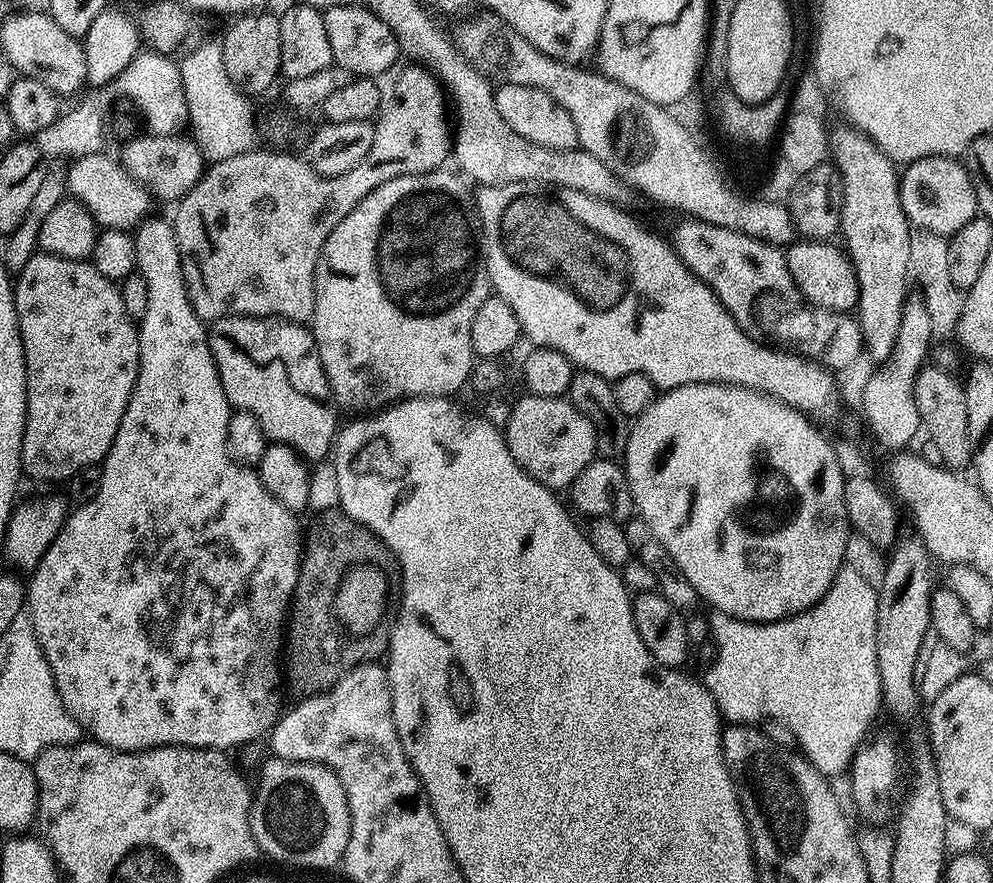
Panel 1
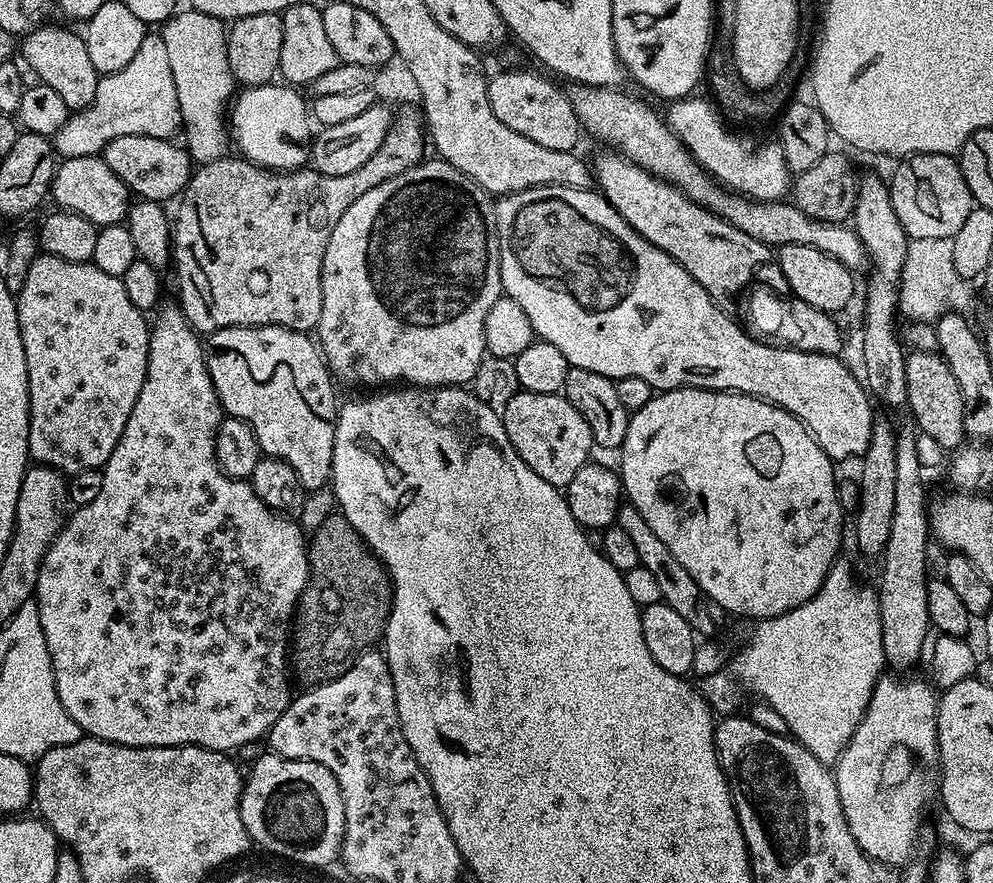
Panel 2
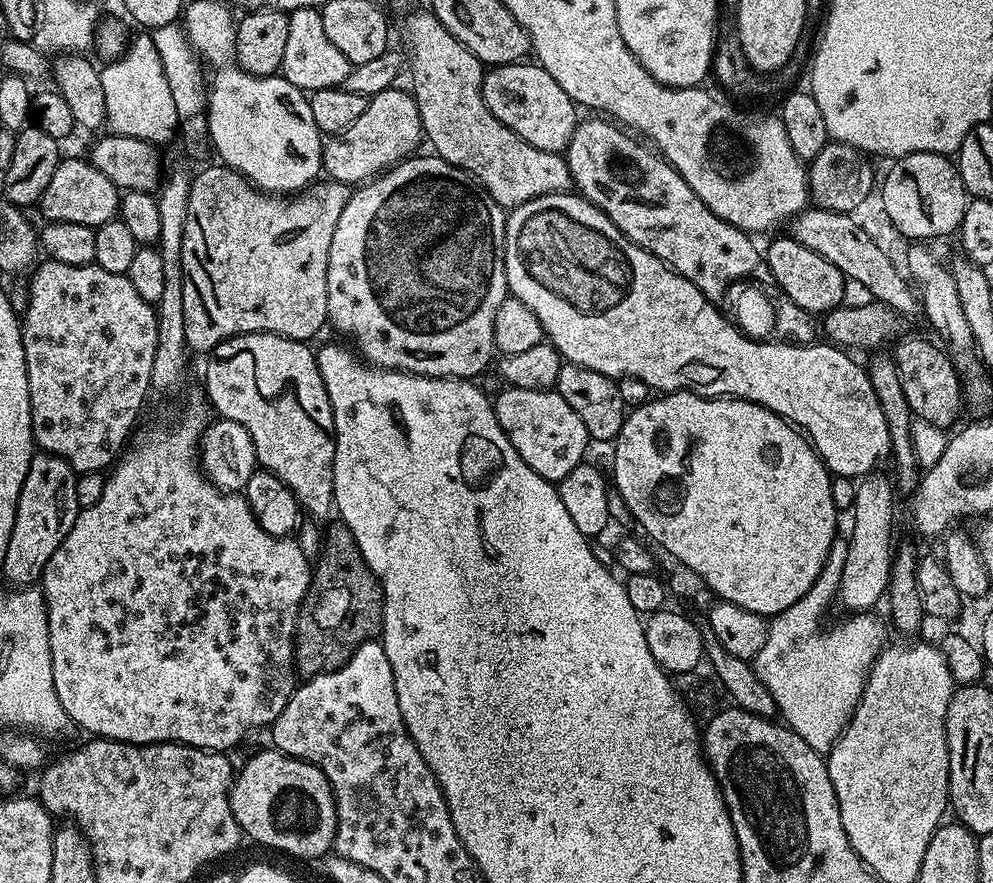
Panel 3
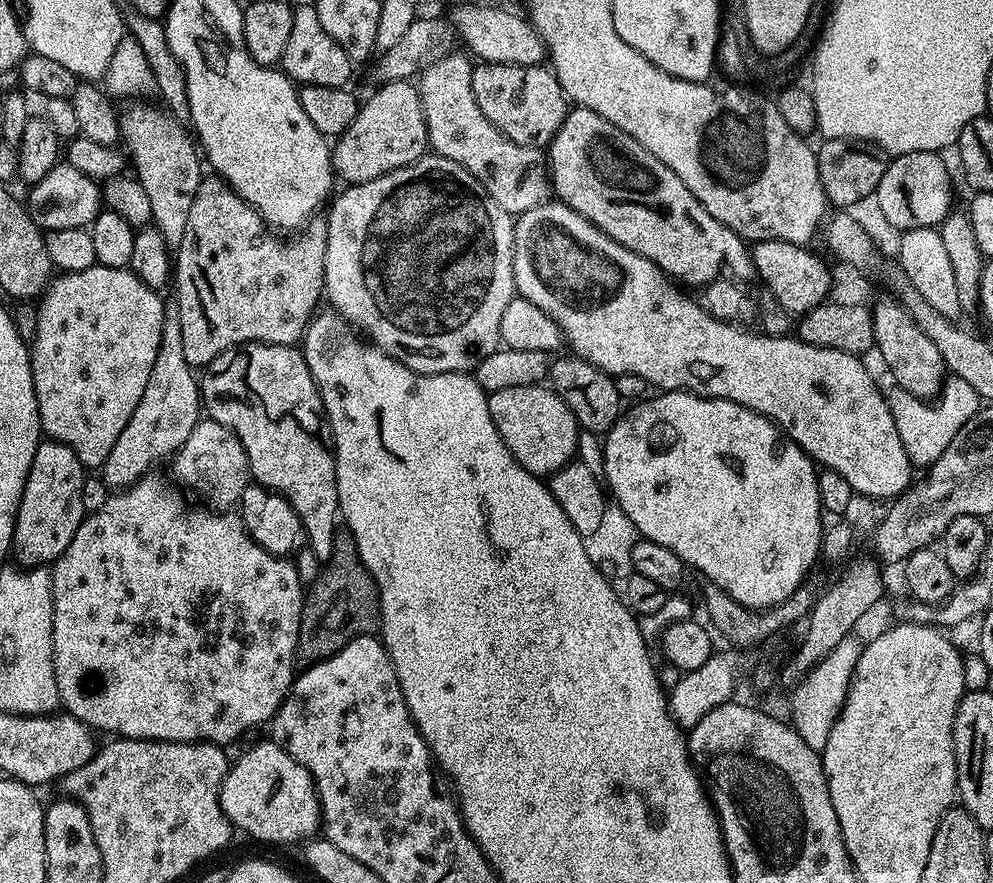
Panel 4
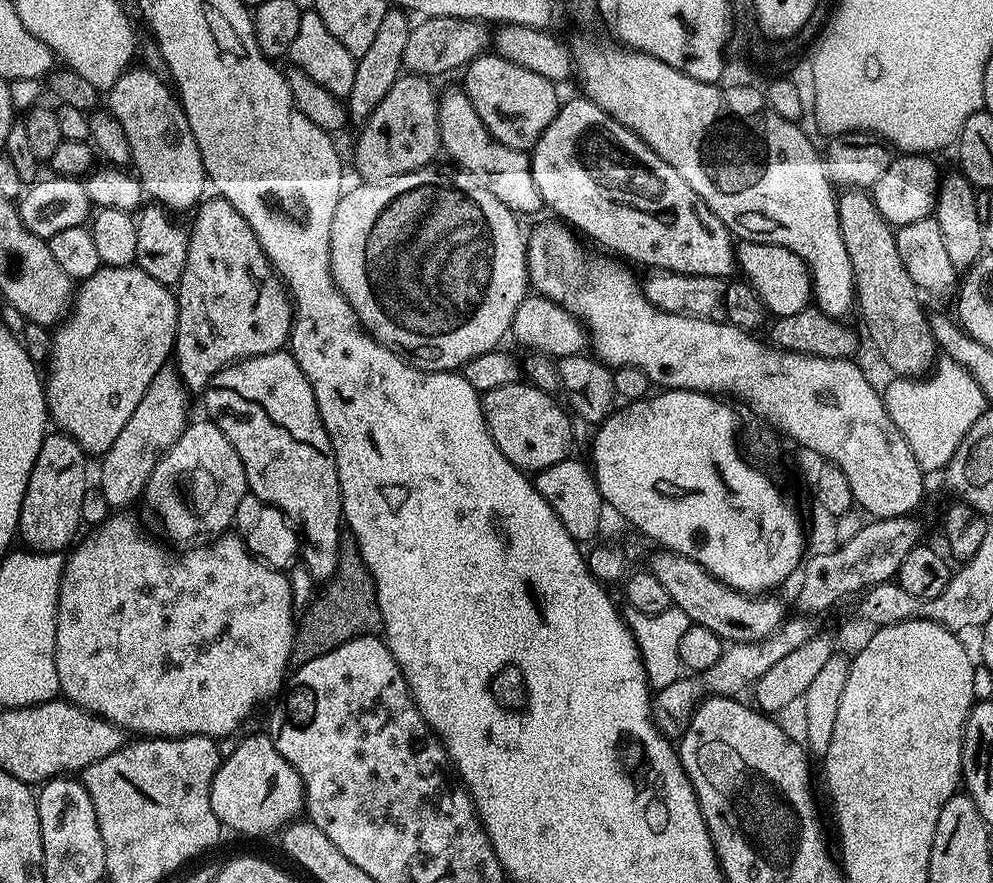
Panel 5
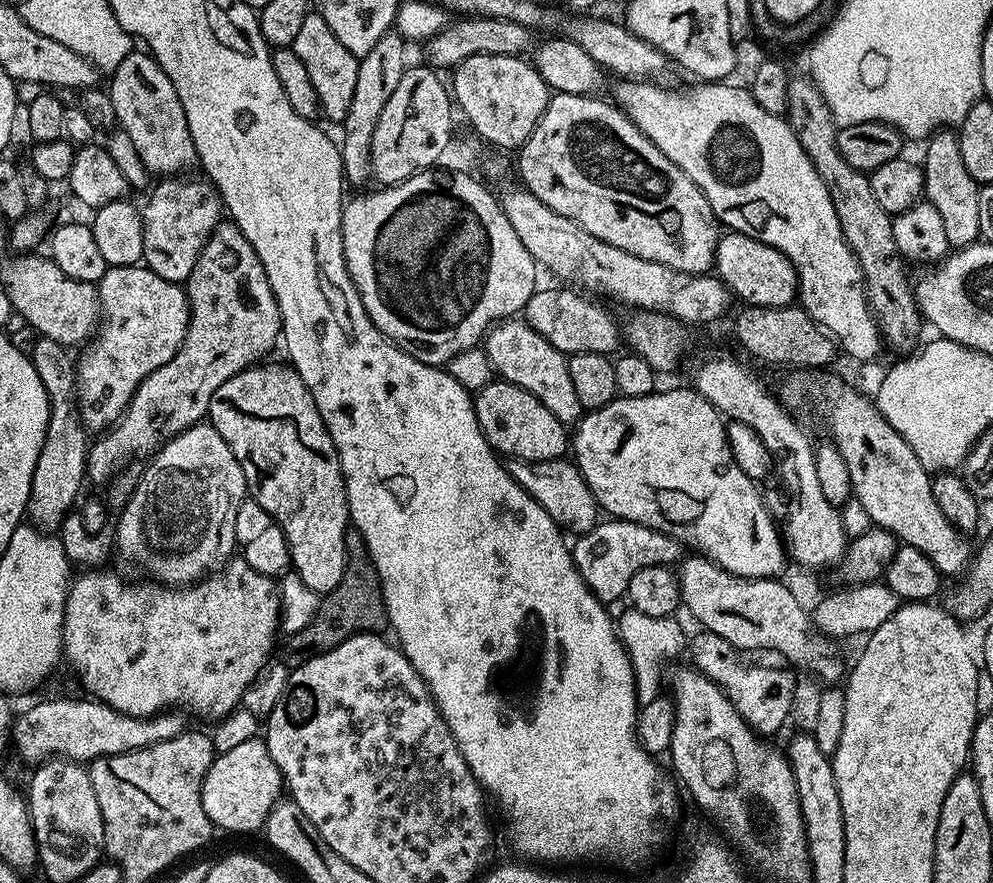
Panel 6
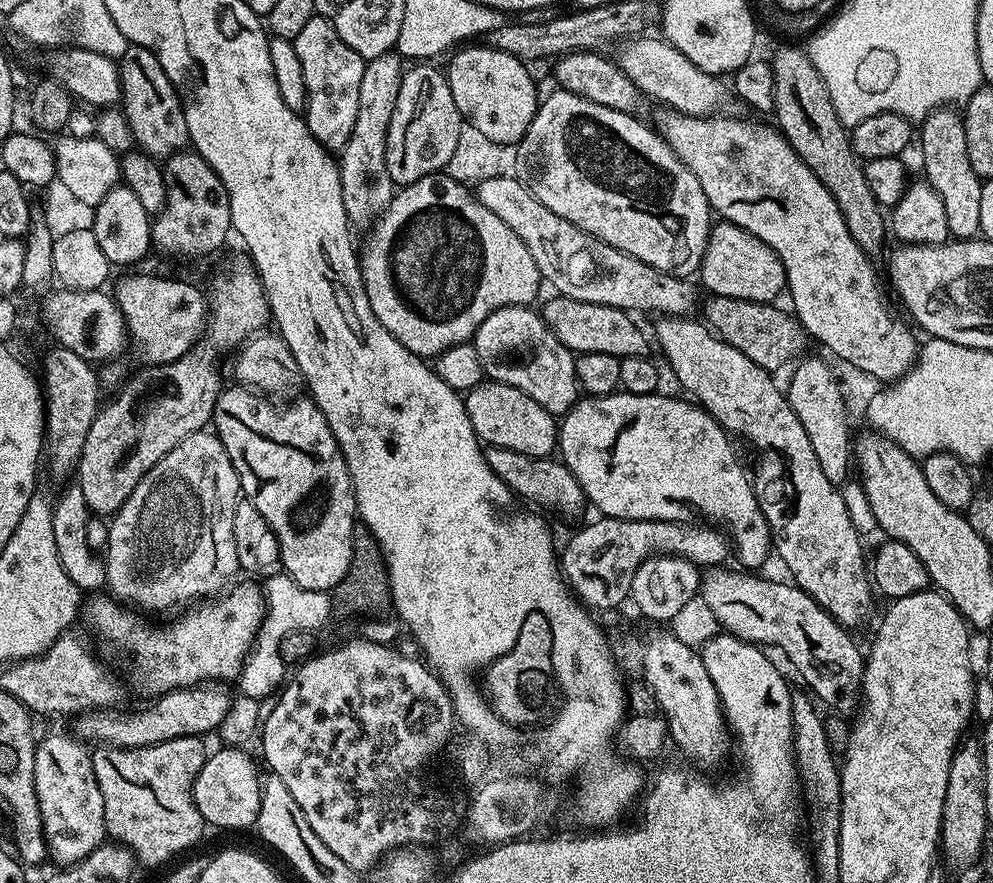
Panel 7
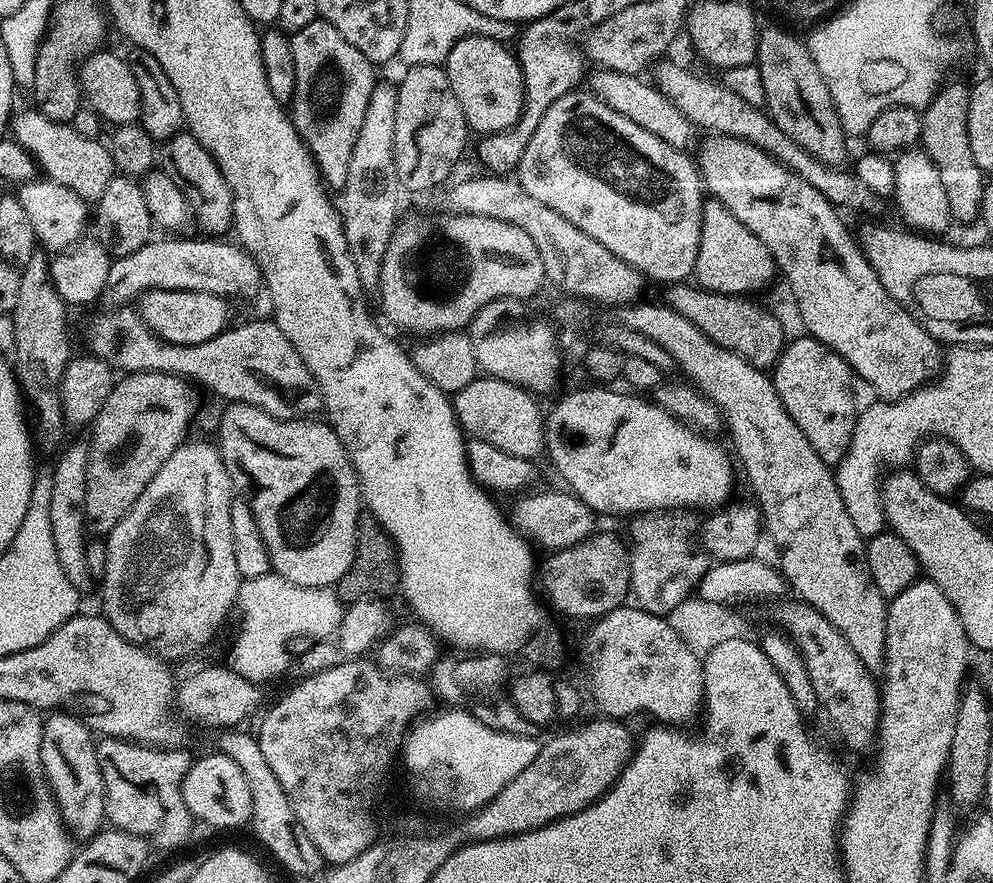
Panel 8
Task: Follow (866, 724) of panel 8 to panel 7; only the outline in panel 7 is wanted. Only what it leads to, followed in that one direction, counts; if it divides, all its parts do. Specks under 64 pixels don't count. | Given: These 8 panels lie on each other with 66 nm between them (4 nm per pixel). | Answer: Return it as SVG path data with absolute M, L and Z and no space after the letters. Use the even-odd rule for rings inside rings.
M712 566L700 581L698 596L710 606L719 627L749 644L773 644L792 663L793 670L808 683L807 691L825 709L832 708L828 710L835 715L851 717L862 699L866 659L862 648L860 652L859 646L852 641L853 633L795 583L763 580L756 576L760 574L739 571L731 572L728 566Z

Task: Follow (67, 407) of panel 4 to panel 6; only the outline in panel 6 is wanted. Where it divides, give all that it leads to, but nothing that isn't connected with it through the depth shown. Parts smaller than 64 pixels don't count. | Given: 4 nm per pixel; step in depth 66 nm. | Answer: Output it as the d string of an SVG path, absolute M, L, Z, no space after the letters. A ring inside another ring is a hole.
M131 264L130 266L118 266L117 268L113 268L111 266L108 267L107 270L104 271L103 278L101 278L101 280L98 281L98 291L100 293L100 310L101 310L101 313L103 313L103 315L106 317L106 324L108 320L108 332L103 332L103 330L97 331L95 335L93 335L92 339L87 341L87 343L83 345L82 351L84 351L84 353L82 353L81 356L78 356L78 359L76 360L76 382L77 382L76 402L80 410L80 420L82 421L82 423L84 423L85 429L87 429L87 431L92 434L99 434L103 432L104 429L110 428L112 426L112 423L115 422L116 419L119 418L120 415L122 415L122 413L124 413L124 411L126 410L126 406L130 402L130 398L138 390L138 386L140 385L140 383L143 382L143 380L145 380L145 378L148 377L150 374L154 374L154 370L158 370L158 366L162 366L166 362L170 362L170 358L174 358L174 354L178 354L178 350L182 346L182 338L186 338L186 330L188 329L188 294L187 294L187 291L185 291L185 289L181 287L181 285L179 284L175 284L174 282L166 282L162 278L158 278L158 274L154 274L148 268L145 268L141 266L140 264Z

